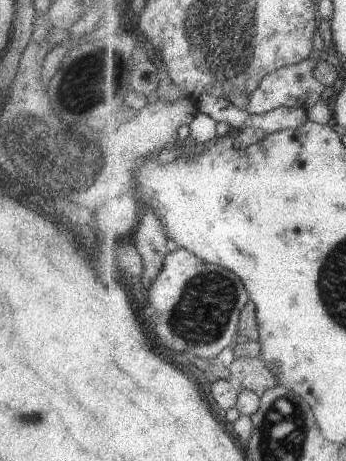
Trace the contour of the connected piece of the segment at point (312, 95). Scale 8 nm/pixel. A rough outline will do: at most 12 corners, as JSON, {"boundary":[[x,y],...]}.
{"boundary":[[309,58],[265,76],[251,96],[251,115],[281,106],[305,109],[326,85]]}

